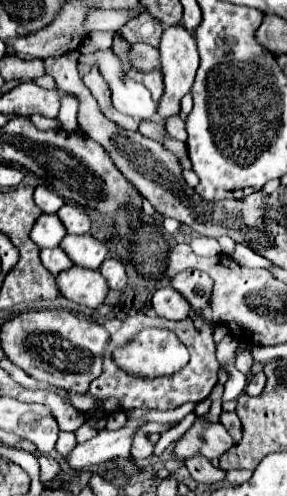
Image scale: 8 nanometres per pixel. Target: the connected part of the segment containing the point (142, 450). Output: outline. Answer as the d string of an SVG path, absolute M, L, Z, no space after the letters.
M145 424L143 428L139 428L135 434L133 434L133 444L131 444L131 456L135 458L149 458L153 454L153 446L151 446L151 440L149 440L149 434L151 432L163 432L163 430L169 430L171 426L175 424Z

